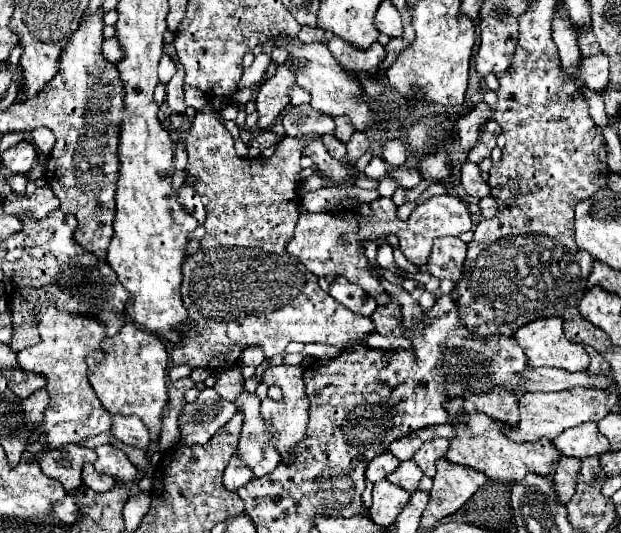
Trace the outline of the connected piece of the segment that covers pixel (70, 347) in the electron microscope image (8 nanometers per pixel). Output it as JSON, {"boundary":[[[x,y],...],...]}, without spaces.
{"boundary":[[[44,306],[38,312],[38,320],[40,342],[18,352],[18,366],[26,372],[44,376],[50,394],[50,404],[44,410],[42,422],[32,430],[30,442],[38,442],[38,436],[44,434],[44,448],[54,450],[66,444],[80,444],[90,436],[110,430],[110,414],[102,408],[100,400],[96,400],[86,378],[90,364],[96,364],[102,358],[100,342],[106,338],[104,326],[94,318],[56,312],[54,306]]]}

